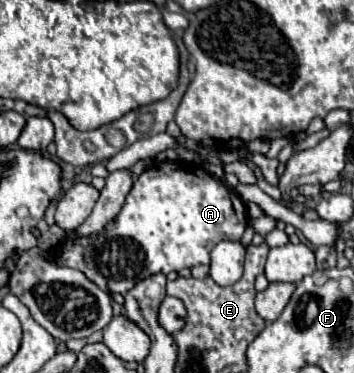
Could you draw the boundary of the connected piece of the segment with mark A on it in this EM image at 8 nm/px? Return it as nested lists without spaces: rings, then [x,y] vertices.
[[[170,161],[170,163],[156,163],[148,167],[138,181],[134,183],[130,195],[126,197],[126,203],[120,211],[120,215],[106,225],[102,239],[98,235],[90,237],[74,237],[74,231],[68,231],[60,245],[52,251],[52,261],[56,265],[66,265],[72,269],[82,271],[92,283],[96,283],[102,291],[108,295],[120,293],[126,295],[138,281],[170,271],[180,271],[184,267],[194,265],[208,265],[210,263],[210,251],[220,241],[240,241],[244,229],[248,225],[248,211],[244,201],[224,187],[224,183],[206,173],[202,165],[188,163],[188,161]]]

